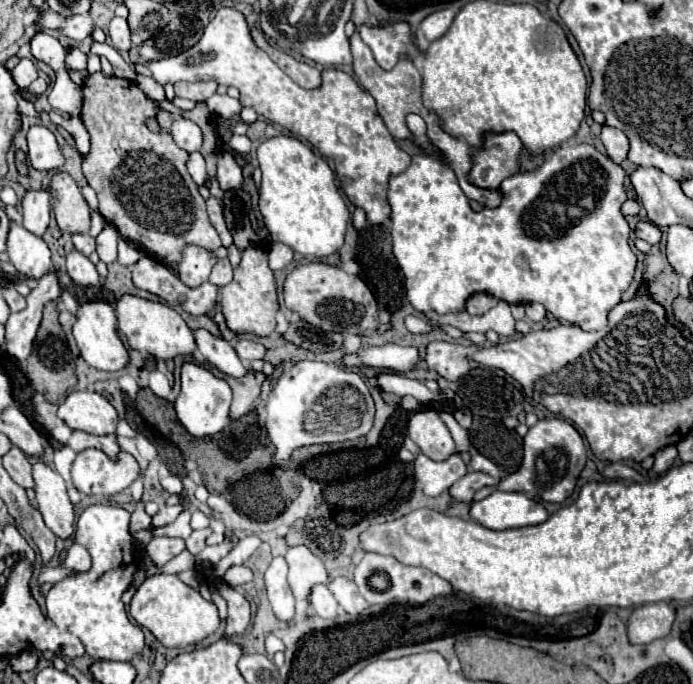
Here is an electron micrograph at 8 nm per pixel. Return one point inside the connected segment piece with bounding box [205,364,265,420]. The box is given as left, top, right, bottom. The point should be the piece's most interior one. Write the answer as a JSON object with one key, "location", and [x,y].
{"location":[245,390]}

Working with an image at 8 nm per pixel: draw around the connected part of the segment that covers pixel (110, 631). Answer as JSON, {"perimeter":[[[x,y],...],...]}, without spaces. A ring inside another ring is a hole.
{"perimeter":[[[91,504],[83,510],[83,514],[77,520],[75,526],[75,534],[73,534],[73,542],[81,544],[89,550],[91,554],[91,568],[87,572],[71,572],[69,576],[65,576],[61,582],[53,584],[53,588],[47,594],[47,616],[63,630],[69,630],[71,634],[75,634],[83,646],[85,646],[85,654],[91,656],[93,660],[121,660],[121,662],[129,662],[133,656],[137,656],[143,646],[145,646],[145,636],[143,630],[135,624],[129,622],[127,612],[125,612],[125,604],[121,602],[123,592],[131,586],[135,574],[141,568],[141,552],[135,546],[135,540],[129,532],[129,520],[131,520],[131,512],[121,508],[121,506],[105,506],[105,504]]]}

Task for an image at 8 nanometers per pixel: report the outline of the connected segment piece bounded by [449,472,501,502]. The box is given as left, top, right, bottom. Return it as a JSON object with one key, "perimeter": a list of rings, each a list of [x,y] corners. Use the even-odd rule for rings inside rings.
{"perimeter":[[[467,472],[459,482],[451,486],[451,496],[455,502],[471,502],[473,494],[483,486],[497,486],[501,480],[487,476],[483,472]]]}

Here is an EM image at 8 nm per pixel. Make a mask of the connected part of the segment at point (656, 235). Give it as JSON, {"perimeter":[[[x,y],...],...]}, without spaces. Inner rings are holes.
{"perimeter":[[[639,222],[637,224],[637,238],[645,240],[649,244],[659,244],[661,230],[655,224],[651,224],[651,222]]]}

